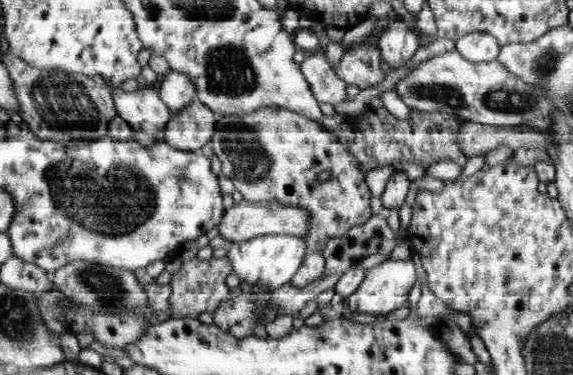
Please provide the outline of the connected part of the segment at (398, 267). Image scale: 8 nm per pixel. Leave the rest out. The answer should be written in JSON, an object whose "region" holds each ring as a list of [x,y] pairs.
{"region":[[[412,259],[408,261],[384,261],[382,265],[376,265],[368,271],[366,281],[360,285],[360,289],[350,297],[350,311],[352,315],[372,315],[372,317],[388,317],[390,313],[402,309],[408,301],[408,293],[414,289],[414,283],[418,279],[416,263]]]}

